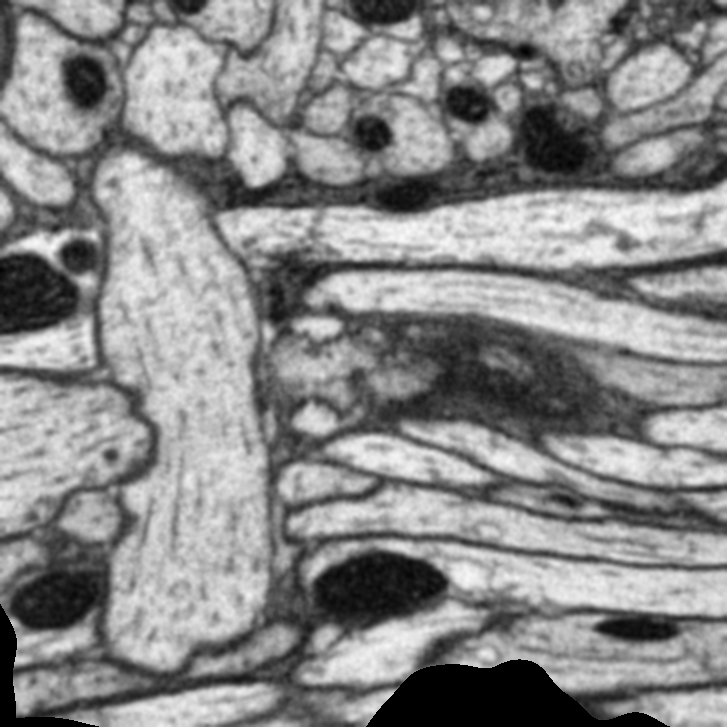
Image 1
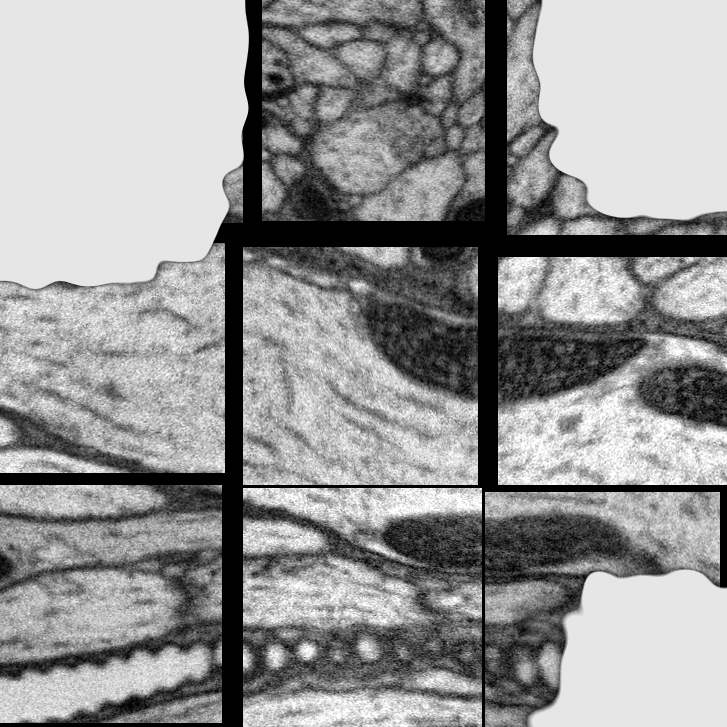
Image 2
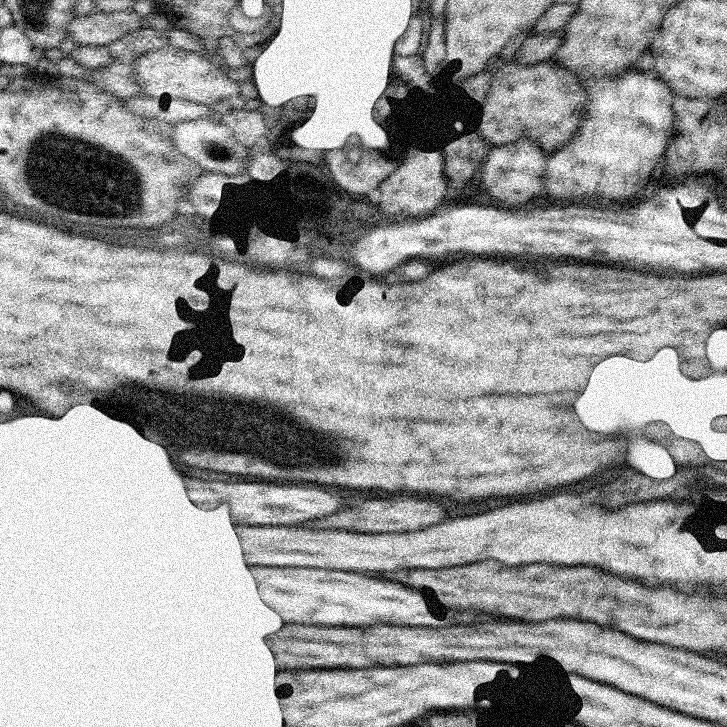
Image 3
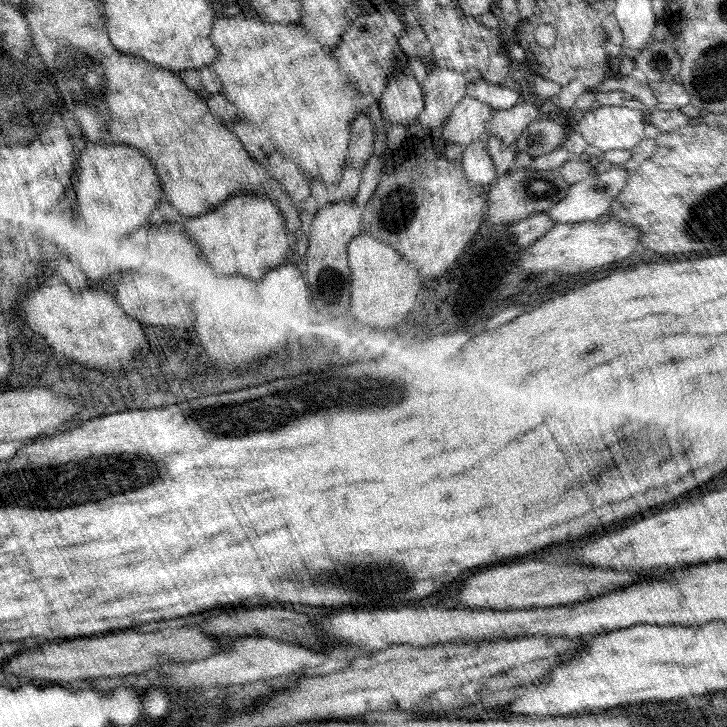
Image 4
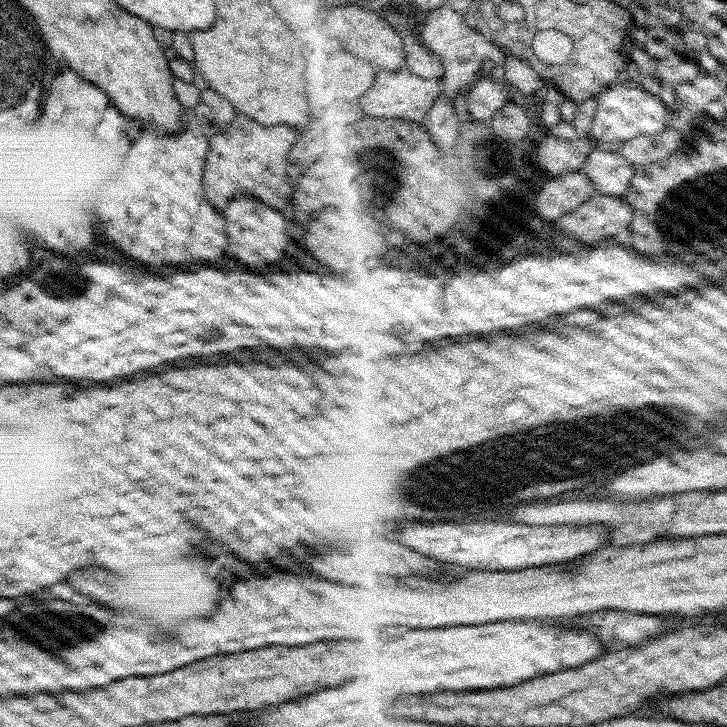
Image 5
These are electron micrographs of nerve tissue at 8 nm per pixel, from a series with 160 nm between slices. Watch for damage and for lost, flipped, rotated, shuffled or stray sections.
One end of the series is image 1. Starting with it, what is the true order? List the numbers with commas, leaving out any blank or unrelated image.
1, 5, 3, 4, 2

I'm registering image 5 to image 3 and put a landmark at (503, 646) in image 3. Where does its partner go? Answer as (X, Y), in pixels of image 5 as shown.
(326, 725)

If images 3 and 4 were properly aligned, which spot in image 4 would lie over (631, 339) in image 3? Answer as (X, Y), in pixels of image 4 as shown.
(220, 475)

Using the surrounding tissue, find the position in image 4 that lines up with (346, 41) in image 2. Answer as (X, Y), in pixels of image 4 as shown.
(492, 100)

